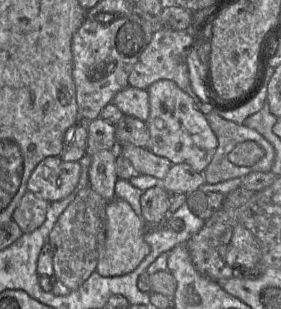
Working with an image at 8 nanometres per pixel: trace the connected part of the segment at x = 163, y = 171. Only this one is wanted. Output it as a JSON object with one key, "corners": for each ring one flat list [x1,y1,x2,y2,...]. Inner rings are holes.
{"corners":[[122,144,117,147,118,156,128,158,141,175,151,175,163,180,173,163,166,157,154,154,148,148,133,144]]}

